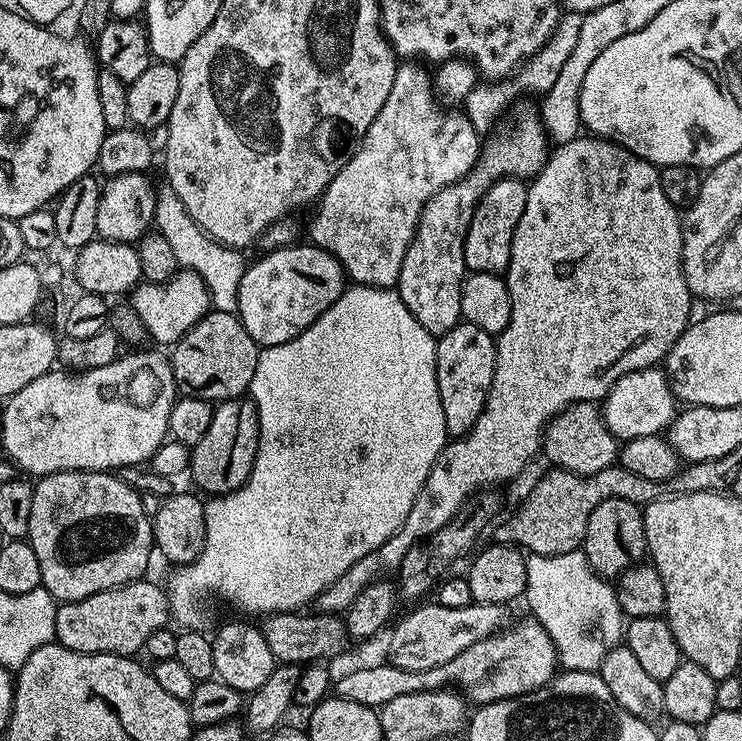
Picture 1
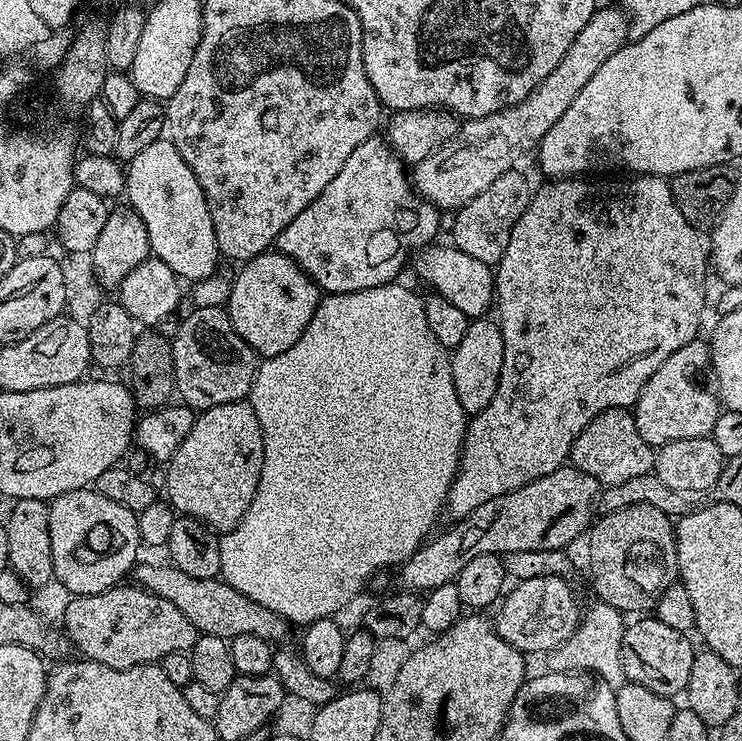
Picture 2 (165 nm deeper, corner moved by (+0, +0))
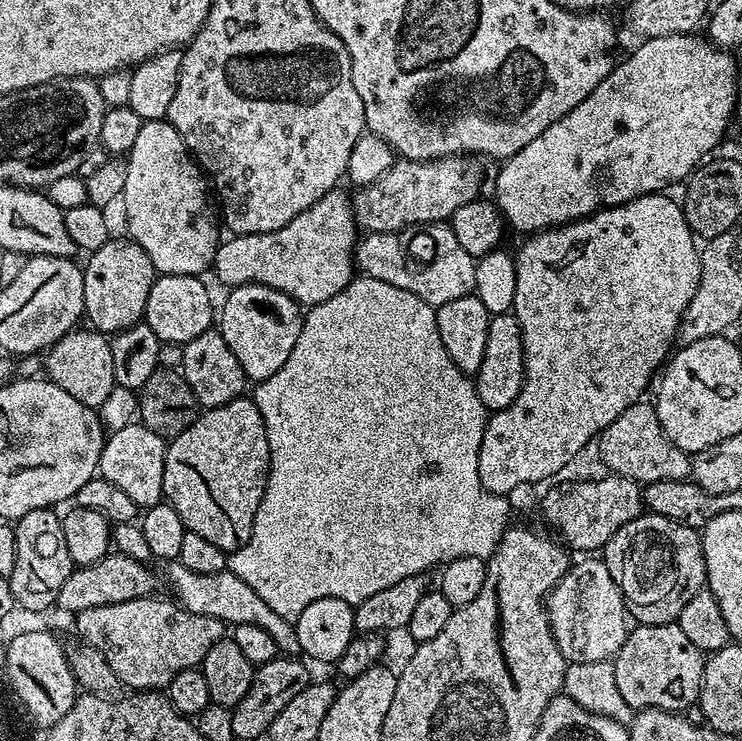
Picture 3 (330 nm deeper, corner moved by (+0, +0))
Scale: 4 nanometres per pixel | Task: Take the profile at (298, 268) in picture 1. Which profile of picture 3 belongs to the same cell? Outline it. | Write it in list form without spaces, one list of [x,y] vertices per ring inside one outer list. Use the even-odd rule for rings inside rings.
[[[243,284],[231,289],[224,300],[224,309],[218,312],[218,330],[222,338],[226,338],[226,346],[234,350],[234,358],[238,358],[238,366],[242,366],[245,377],[249,381],[259,382],[270,378],[270,374],[278,374],[290,358],[290,350],[294,350],[294,342],[298,342],[302,323],[302,308],[295,300],[291,300],[282,290],[274,290],[265,284]]]

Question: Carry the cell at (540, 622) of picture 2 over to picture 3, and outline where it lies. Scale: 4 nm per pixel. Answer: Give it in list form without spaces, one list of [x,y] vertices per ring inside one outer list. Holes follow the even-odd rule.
[[[588,556],[568,568],[545,599],[551,632],[568,663],[609,661],[629,633],[627,608],[603,559]]]

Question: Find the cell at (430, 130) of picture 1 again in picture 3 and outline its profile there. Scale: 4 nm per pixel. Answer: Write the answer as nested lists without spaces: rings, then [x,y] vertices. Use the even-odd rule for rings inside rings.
[[[337,186],[332,191],[322,194],[322,198],[318,198],[318,202],[314,202],[314,206],[310,206],[306,210],[302,210],[302,214],[298,214],[298,218],[290,218],[290,222],[286,222],[286,226],[282,226],[273,232],[266,234],[242,234],[241,236],[229,235],[228,241],[221,243],[216,249],[216,259],[214,261],[214,273],[222,283],[228,284],[229,289],[237,288],[243,284],[265,284],[274,290],[282,290],[282,294],[286,294],[291,300],[295,300],[301,306],[311,306],[326,302],[326,298],[334,298],[334,294],[338,294],[347,286],[354,278],[354,253],[358,243],[358,225],[356,223],[356,213],[354,211],[354,200],[351,195],[347,196],[343,192],[343,187]]]

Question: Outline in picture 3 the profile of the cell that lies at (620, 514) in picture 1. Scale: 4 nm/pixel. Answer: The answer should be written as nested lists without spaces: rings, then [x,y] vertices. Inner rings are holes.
[[[651,514],[626,522],[602,549],[606,564],[621,591],[627,615],[636,624],[671,624],[679,621],[686,602],[705,591],[706,562],[697,529]]]

